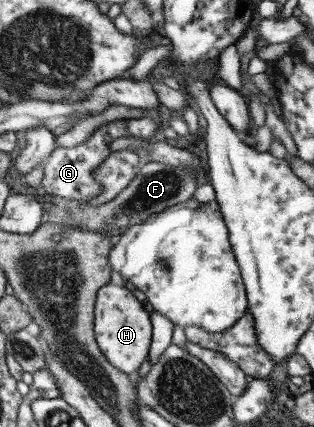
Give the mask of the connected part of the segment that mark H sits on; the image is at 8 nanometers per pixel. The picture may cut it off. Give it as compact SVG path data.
M116 278L102 286L95 306L95 334L97 341L109 361L126 374L140 370L144 360L149 358L153 344L153 323L151 313L134 296L132 290L124 287Z

